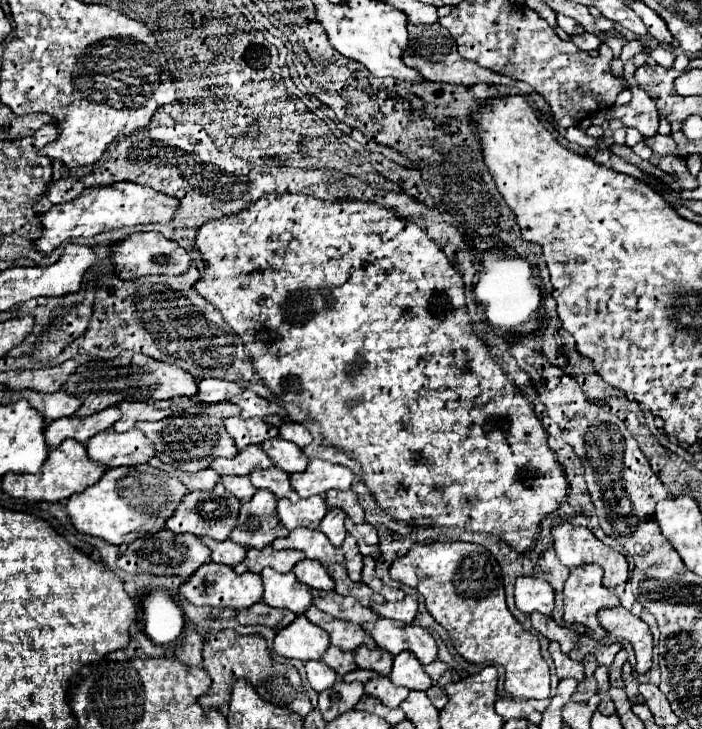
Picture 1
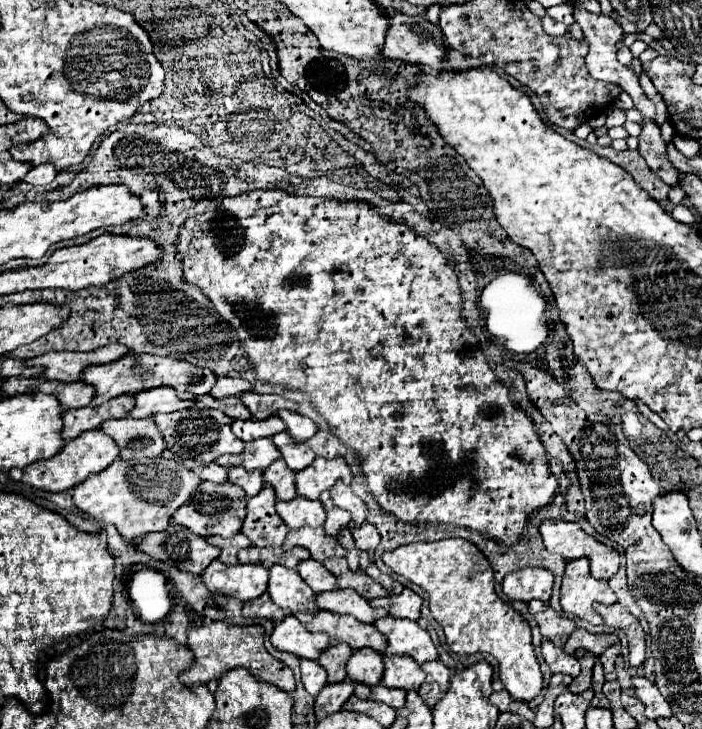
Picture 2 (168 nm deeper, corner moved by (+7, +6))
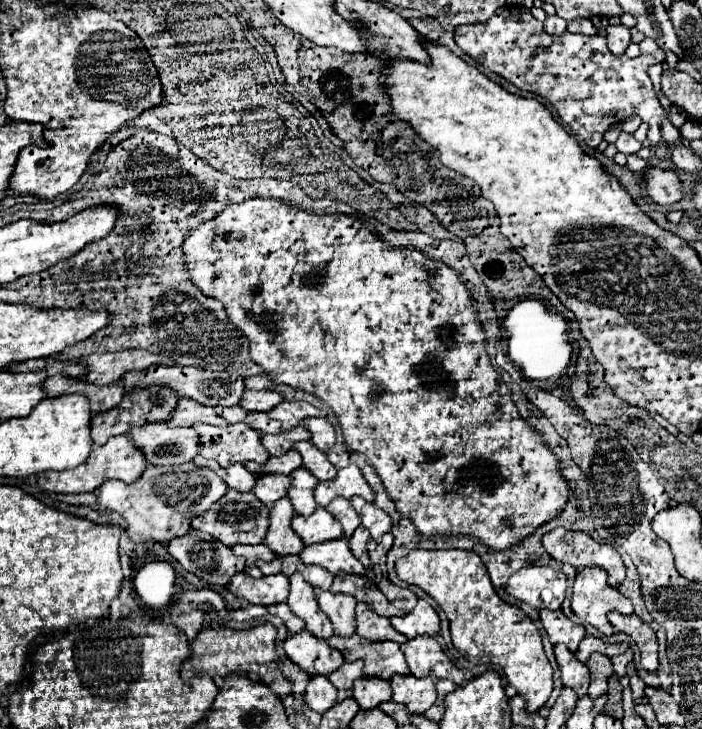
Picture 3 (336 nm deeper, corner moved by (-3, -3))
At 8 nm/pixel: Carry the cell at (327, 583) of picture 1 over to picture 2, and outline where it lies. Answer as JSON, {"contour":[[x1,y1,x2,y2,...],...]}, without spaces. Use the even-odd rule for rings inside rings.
{"contour":[[303,560,297,566,297,572,301,574,301,578,309,584,311,590,315,590,315,594,321,592,329,592,329,590,337,590,337,580,333,578,333,574,329,570,325,570,317,560]]}

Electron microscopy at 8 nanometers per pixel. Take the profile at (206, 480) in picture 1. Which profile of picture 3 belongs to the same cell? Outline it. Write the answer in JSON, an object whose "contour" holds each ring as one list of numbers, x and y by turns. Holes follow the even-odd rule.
{"contour":[[231,465,227,469,219,467,217,475,227,483,229,489,237,489,237,491,251,491,251,487,255,485,255,475,249,473,243,465]]}

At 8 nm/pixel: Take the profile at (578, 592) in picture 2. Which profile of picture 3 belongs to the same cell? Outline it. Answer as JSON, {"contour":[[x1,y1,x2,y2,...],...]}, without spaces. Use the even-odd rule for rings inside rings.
{"contour":[[599,567,581,569,573,585,571,609,585,623,593,625,605,637,609,637,613,635,613,627,607,621,607,613,619,611,623,615,631,615,633,607,631,607,631,601,623,593,607,585,605,577,607,573]]}

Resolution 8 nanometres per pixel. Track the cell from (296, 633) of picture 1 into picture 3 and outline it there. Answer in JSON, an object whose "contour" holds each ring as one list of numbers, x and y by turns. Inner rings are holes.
{"contour":[[307,629,289,635,283,643,283,649,287,657,309,675,329,675,345,661,339,649,329,647,327,641,317,639]]}

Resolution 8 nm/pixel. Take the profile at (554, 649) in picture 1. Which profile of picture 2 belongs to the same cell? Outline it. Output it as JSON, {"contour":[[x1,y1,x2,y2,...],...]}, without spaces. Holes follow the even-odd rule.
{"contour":[[547,638,543,640,543,658,545,658,547,666,551,668,551,672,569,674,571,678,579,676,579,662,577,662,577,658,565,654,563,648,555,646,555,644,549,642]]}

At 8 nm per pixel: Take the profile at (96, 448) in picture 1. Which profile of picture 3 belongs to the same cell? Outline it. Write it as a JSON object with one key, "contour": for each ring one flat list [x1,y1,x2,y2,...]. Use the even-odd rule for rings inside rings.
{"contour":[[147,423,143,427,135,427,135,431,129,431,129,437,135,447,145,455,149,465,163,467,163,465,183,465,191,461,197,455,199,437,193,427,167,427,165,423]]}

